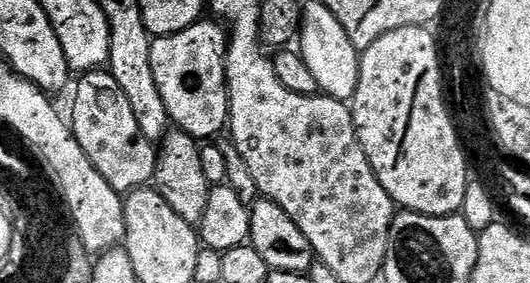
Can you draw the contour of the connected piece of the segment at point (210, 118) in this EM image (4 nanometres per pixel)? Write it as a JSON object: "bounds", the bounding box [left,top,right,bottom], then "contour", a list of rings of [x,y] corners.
{"bounds":[151,20,229,139],"contour":[[[197,20],[189,27],[185,27],[185,31],[177,31],[173,35],[164,37],[155,37],[151,42],[153,79],[157,79],[157,91],[161,91],[161,99],[165,99],[168,118],[178,128],[184,129],[188,135],[196,139],[218,138],[229,125],[229,102],[227,99],[227,43],[229,37],[224,26],[218,20],[207,20]]]}

